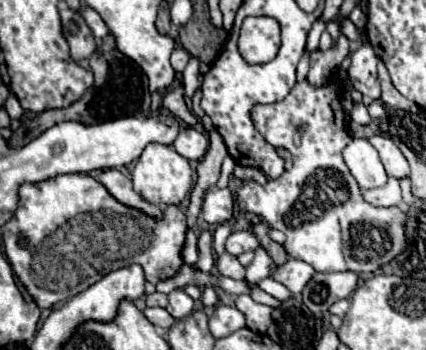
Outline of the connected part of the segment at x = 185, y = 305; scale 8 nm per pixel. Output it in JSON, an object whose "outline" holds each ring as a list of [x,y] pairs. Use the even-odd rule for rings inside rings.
{"outline":[[[182,290],[170,292],[168,298],[170,298],[170,302],[168,302],[166,310],[168,310],[176,320],[188,316],[188,314],[192,312],[192,308],[194,308],[194,300],[192,300],[186,292],[182,292]]]}

